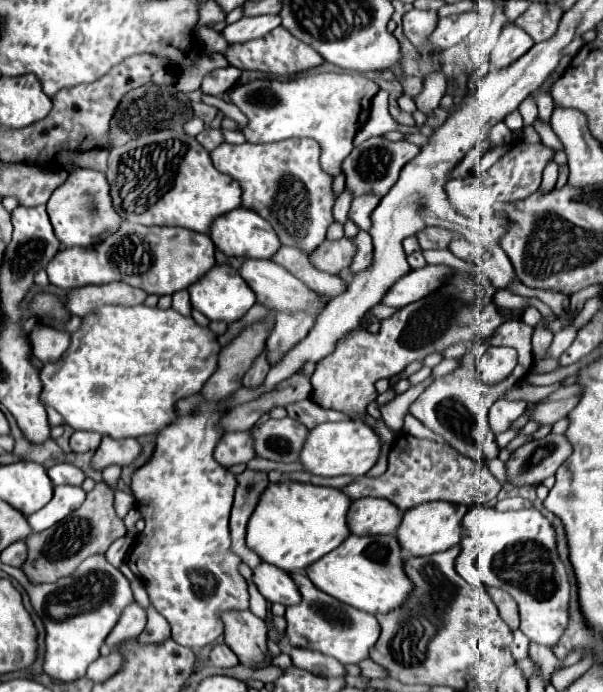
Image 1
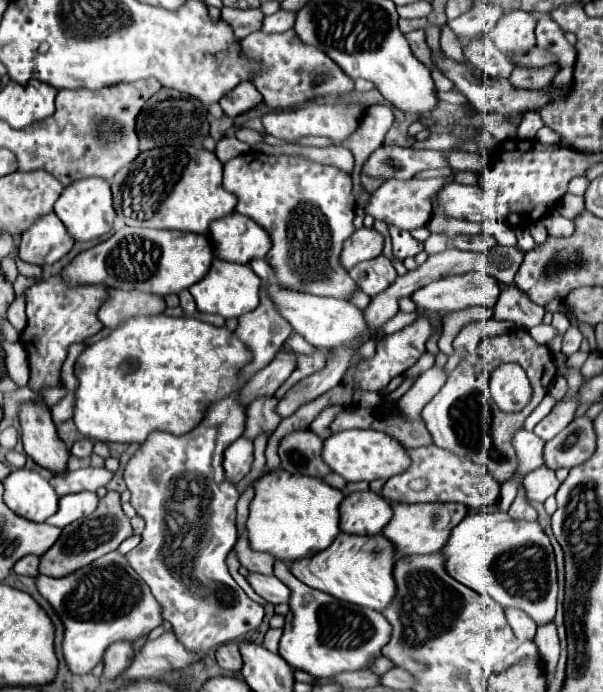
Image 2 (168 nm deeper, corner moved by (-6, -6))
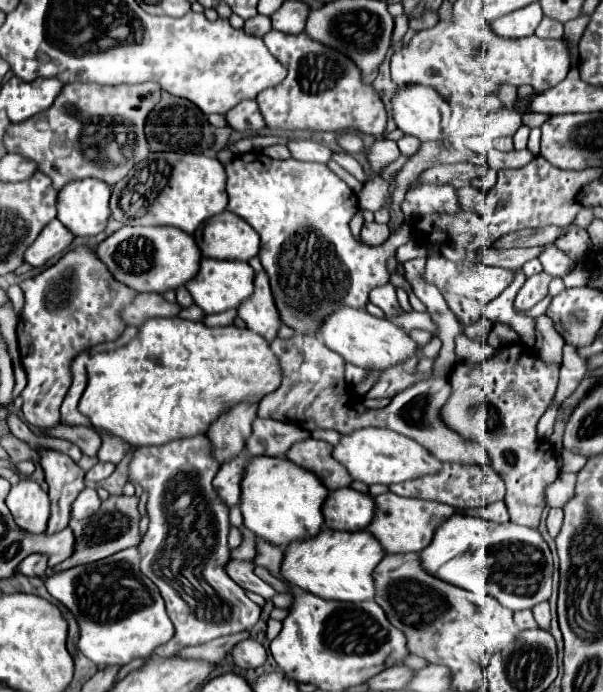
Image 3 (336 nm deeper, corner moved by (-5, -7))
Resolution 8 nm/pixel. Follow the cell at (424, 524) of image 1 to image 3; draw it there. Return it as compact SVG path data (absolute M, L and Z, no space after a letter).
M384 493L374 497L374 521L370 521L368 531L378 537L380 545L386 553L408 553L408 551L422 551L434 537L434 531L440 523L444 523L450 515L454 515L454 507L436 503L436 501L422 501L422 499L406 499L396 493Z

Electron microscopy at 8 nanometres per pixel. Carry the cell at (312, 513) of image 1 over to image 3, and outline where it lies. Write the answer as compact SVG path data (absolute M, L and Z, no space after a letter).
M250 457L244 467L240 487L244 527L274 545L286 547L292 541L314 537L324 525L322 503L328 489L322 485L322 481L318 481L318 477L314 477L314 473L294 465L286 457Z

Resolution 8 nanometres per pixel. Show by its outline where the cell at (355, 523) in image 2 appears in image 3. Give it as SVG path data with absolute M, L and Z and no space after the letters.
M350 487L330 491L324 505L324 525L336 531L362 531L374 517L374 501L370 495Z

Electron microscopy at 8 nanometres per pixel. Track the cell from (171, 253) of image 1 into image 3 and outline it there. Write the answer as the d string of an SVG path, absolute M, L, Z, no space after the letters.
M126 225L98 245L98 257L108 265L114 279L138 293L164 293L184 285L198 273L200 249L192 235L176 227L134 227Z

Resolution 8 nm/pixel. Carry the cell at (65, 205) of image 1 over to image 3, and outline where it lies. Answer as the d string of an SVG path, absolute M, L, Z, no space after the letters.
M98 179L66 183L58 191L58 219L78 237L98 235L106 229L110 187Z

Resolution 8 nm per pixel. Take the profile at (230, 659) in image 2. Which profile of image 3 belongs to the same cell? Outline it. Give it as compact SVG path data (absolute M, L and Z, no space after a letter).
M246 639L232 649L232 657L234 657L234 663L242 669L256 669L264 665L266 649L256 639Z

